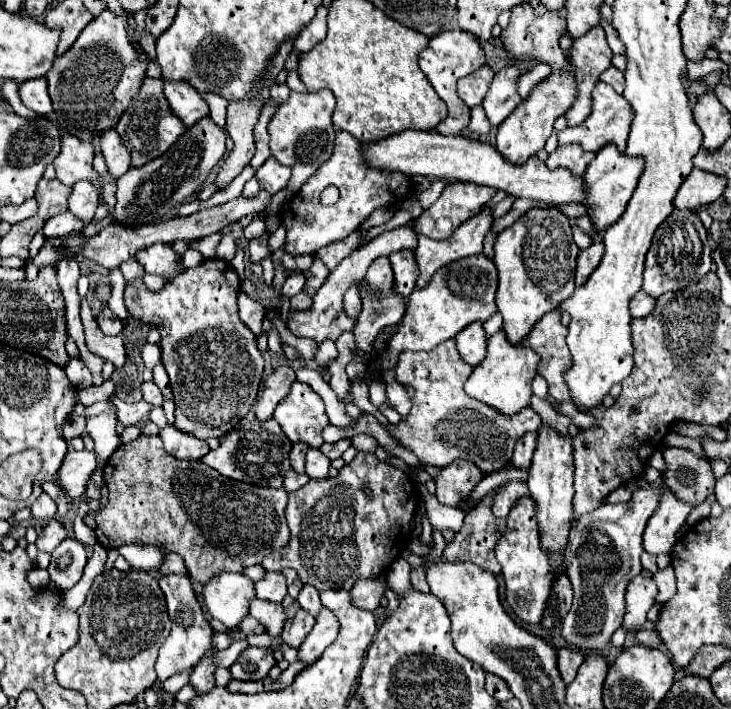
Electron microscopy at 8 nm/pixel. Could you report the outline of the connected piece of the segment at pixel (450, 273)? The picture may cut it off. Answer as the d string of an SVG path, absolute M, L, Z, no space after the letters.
M483 254L469 256L469 258L461 258L461 260L451 262L449 266L443 266L439 272L435 272L435 276L431 278L431 282L429 282L427 288L413 290L413 294L409 296L409 302L407 302L405 316L403 316L397 332L391 336L387 350L379 356L379 370L381 370L381 376L383 376L386 384L386 398L393 409L402 417L409 414L412 402L405 388L395 382L395 374L391 374L391 370L395 368L397 354L401 354L403 350L433 350L437 344L441 344L441 342L445 342L449 338L455 338L465 326L469 326L473 322L487 322L497 312L495 292L497 292L497 268L495 268L493 260L485 258Z

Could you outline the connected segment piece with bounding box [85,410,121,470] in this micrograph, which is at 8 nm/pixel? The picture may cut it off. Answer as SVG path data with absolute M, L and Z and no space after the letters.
M107 410L105 414L87 418L85 432L95 442L95 454L99 458L99 470L101 470L111 458L111 454L121 446L121 440L117 434L117 414L113 414L113 410Z

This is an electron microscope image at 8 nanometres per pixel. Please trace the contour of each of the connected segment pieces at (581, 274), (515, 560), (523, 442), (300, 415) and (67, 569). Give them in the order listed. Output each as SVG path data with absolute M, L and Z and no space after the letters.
M593 242L587 250L579 252L579 256L577 256L577 272L575 272L577 286L583 286L587 282L587 278L591 276L591 272L599 266L599 262L603 258L603 250L605 250L605 246L601 242Z
M521 498L507 516L507 530L495 548L497 562L501 564L501 574L505 580L505 600L511 610L527 624L539 624L543 616L545 602L551 592L551 582L555 574L553 560L541 550L539 544L539 526L535 520L535 502L531 498Z
M527 432L527 434L523 434L523 438L515 444L513 458L511 458L511 464L513 464L515 468L529 470L531 458L533 458L533 450L535 450L535 442L537 442L537 432Z
M295 382L287 394L287 398L283 402L277 404L275 412L273 412L273 418L279 422L281 430L285 432L285 436L291 440L291 442L307 442L311 448L319 448L325 440L321 436L323 428L329 424L329 418L325 414L325 404L321 400L319 394L315 394L311 390L311 386L307 386L305 382Z
M65 538L61 546L51 554L51 564L47 568L53 584L61 590L69 590L75 586L83 574L87 564L87 550L75 538Z

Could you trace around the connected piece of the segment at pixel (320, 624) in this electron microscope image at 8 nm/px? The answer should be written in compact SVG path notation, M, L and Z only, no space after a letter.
M323 608L313 630L307 634L305 642L297 648L299 662L303 662L303 664L315 662L323 654L323 650L337 638L337 634L339 634L339 622L335 620L335 616L329 610Z

